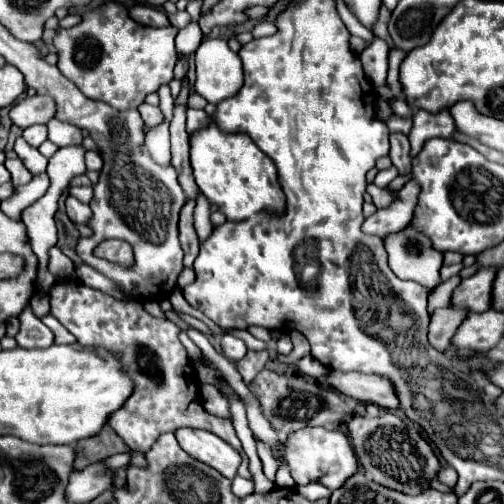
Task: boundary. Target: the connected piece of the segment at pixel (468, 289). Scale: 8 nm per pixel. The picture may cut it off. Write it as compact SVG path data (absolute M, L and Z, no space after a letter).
M480 268L474 276L462 280L454 290L452 304L460 304L468 312L486 312L492 308L492 282L498 268Z

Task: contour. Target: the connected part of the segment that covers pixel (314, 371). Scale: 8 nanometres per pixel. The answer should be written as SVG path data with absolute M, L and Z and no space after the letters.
M310 354L304 356L296 366L298 366L298 370L300 370L302 374L306 374L306 376L314 376L314 378L322 378L324 372L328 372L328 368L322 366L318 360L314 360Z

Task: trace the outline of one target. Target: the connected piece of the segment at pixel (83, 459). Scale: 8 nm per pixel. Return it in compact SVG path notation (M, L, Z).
M104 426L100 430L100 434L92 436L92 438L84 438L76 444L76 452L78 452L78 460L76 460L76 470L86 468L88 464L106 460L112 454L120 454L120 452L130 452L130 448L124 444L124 440L110 428Z

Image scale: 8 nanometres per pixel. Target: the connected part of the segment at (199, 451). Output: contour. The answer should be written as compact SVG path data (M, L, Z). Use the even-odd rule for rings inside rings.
M178 428L176 438L178 438L180 448L188 452L192 458L196 458L198 462L210 468L216 468L222 476L230 480L236 476L236 470L242 458L222 438L214 436L212 432L194 430L194 428Z

